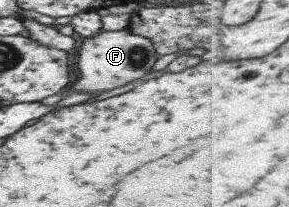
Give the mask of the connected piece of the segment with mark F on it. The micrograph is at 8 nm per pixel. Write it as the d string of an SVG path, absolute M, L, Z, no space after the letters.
M127 28L119 31L101 29L95 36L85 38L77 53L79 78L70 86L73 92L101 95L121 85L137 83L137 79L148 77L157 55L151 42L141 36L133 35Z

